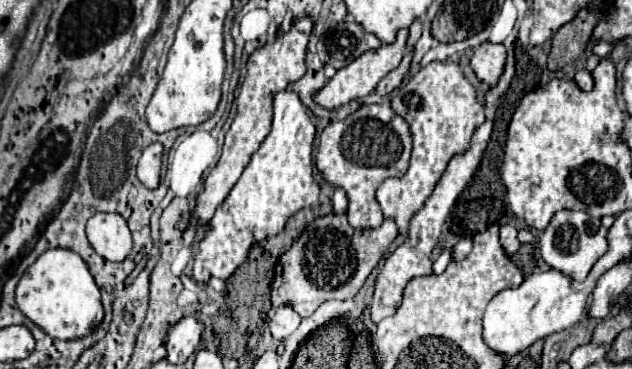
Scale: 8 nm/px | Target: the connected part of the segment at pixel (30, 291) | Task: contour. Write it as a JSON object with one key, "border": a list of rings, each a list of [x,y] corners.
{"border":[[[64,248],[46,250],[32,266],[28,266],[16,286],[16,306],[48,336],[58,340],[84,338],[104,318],[100,290],[94,284],[86,262],[76,252]]]}

